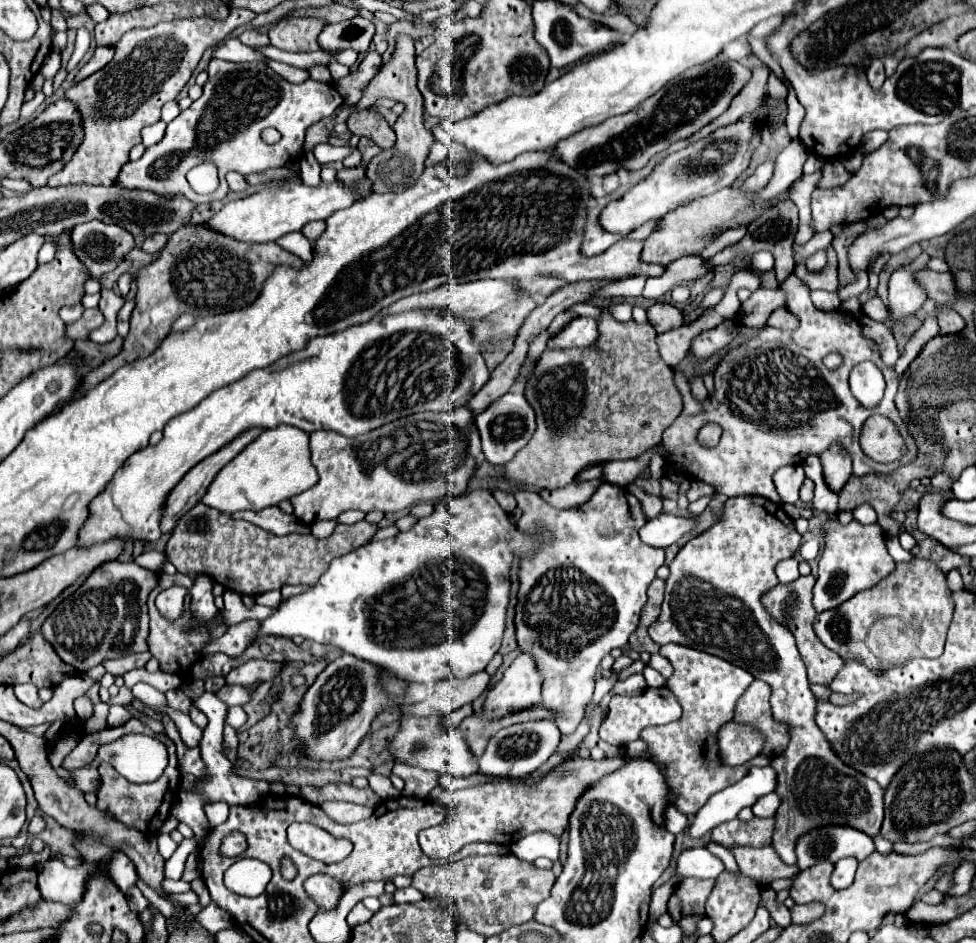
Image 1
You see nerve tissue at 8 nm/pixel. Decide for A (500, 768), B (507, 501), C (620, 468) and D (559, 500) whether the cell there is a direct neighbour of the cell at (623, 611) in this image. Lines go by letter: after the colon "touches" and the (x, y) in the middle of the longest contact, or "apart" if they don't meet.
A: touches (557, 727)
B: touches (516, 500)
C: touches (615, 484)
D: touches (567, 507)

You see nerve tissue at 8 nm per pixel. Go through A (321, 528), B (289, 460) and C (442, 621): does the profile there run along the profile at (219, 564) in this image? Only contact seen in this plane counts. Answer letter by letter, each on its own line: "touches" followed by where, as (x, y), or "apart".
A: touches (325, 537)
B: touches (215, 508)
C: touches (338, 557)

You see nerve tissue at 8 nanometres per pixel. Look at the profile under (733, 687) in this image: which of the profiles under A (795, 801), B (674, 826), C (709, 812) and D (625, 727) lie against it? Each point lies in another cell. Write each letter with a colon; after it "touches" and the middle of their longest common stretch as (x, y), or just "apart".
A: touches (712, 655)
B: touches (678, 809)
C: touches (727, 787)
D: touches (671, 721)

